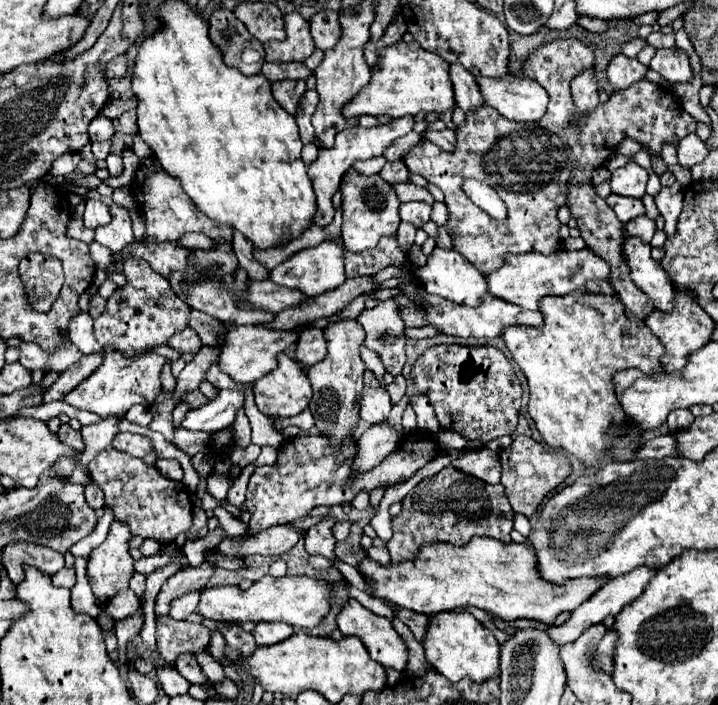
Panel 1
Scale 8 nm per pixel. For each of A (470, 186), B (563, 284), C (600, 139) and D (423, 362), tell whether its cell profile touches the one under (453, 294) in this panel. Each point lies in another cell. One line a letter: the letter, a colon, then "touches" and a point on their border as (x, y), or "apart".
A: apart
B: touches (487, 283)
C: touches (469, 261)
D: apart

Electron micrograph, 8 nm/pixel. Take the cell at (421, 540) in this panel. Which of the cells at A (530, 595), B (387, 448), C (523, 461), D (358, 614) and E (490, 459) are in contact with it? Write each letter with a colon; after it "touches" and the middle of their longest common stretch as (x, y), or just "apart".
A: touches (452, 545)
B: apart
C: touches (507, 498)
D: apart
E: touches (474, 475)

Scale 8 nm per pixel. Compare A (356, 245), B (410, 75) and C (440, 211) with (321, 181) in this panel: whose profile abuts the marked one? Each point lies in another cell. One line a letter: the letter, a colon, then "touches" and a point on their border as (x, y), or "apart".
A: touches (343, 176)
B: touches (403, 116)
C: apart

